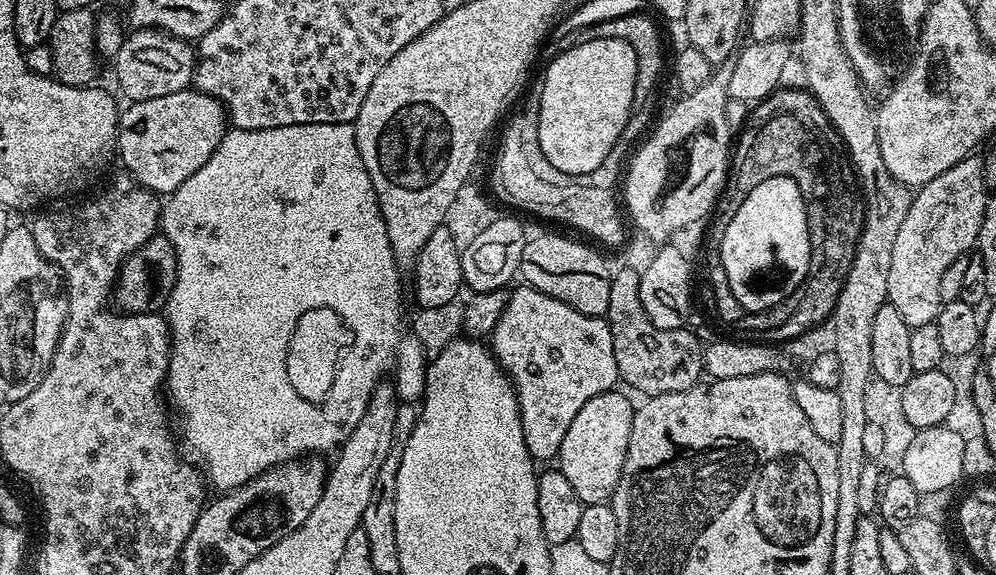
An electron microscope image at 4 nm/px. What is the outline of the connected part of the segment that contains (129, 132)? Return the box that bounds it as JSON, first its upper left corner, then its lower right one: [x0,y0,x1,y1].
[115,90,230,194]

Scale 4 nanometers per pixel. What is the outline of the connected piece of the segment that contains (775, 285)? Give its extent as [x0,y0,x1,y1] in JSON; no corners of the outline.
[721,177,810,314]

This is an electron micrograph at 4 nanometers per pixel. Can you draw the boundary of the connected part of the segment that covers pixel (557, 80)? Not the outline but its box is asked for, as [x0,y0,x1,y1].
[538,38,634,174]

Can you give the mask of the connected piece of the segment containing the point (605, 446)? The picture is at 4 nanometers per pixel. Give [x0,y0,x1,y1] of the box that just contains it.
[558,390,634,505]

